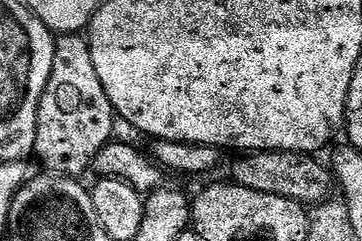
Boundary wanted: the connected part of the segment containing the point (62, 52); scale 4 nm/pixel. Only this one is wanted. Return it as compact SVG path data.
M62 34L54 45L52 74L38 107L38 125L34 156L50 174L81 177L81 172L90 172L96 154L105 144L111 143L116 113L110 104L104 86L92 66L90 42L82 34Z

